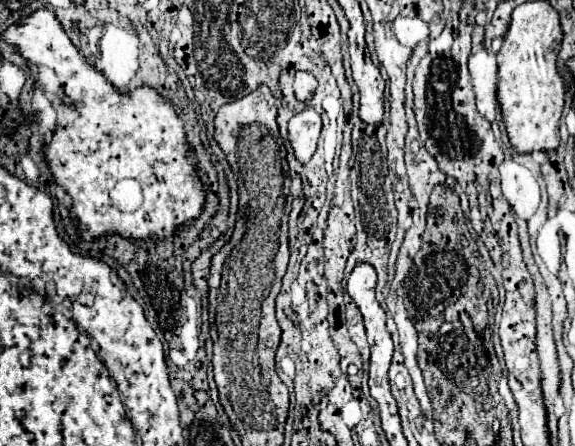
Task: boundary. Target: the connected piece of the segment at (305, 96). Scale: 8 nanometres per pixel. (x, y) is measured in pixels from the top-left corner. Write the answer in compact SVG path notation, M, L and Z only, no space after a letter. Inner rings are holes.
M297 73L295 77L295 97L299 101L309 101L317 89L317 79L311 73Z

